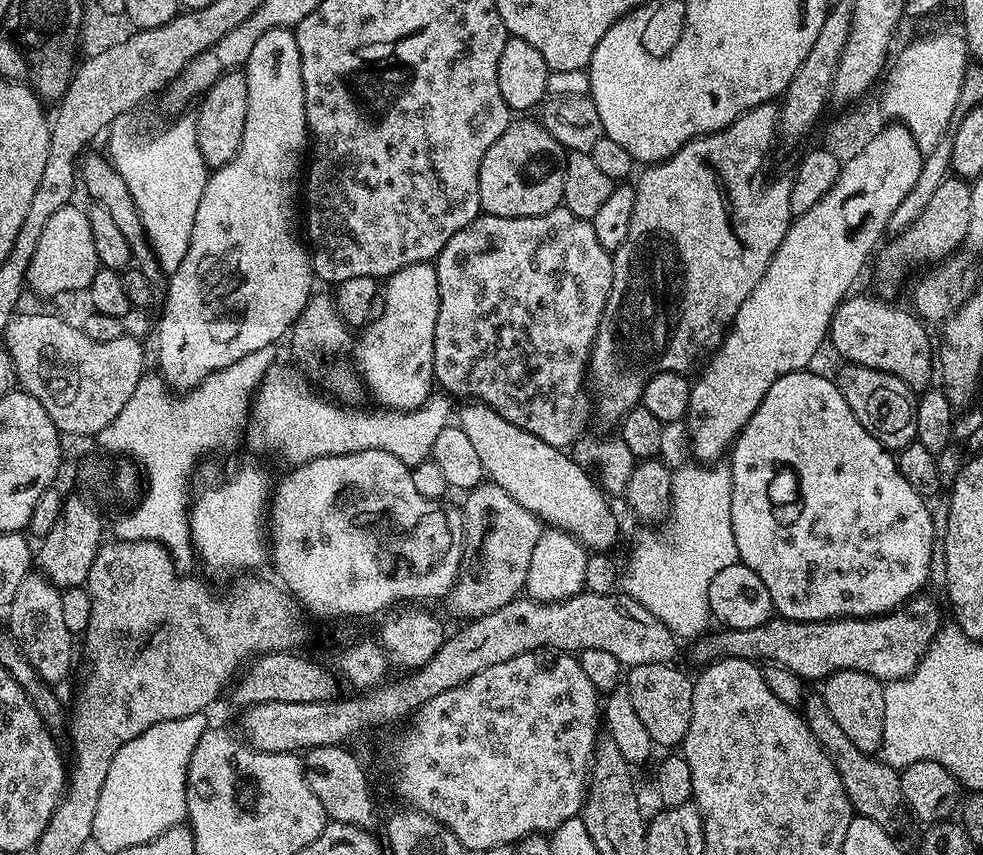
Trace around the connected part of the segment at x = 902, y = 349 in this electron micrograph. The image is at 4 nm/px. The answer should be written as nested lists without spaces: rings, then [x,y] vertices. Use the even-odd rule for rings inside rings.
[[[849,295],[836,307],[832,325],[828,328],[830,348],[832,344],[841,361],[894,374],[894,378],[906,382],[913,393],[923,393],[934,380],[934,340],[924,329],[927,328],[925,321],[907,307],[895,308],[876,296],[856,295]]]

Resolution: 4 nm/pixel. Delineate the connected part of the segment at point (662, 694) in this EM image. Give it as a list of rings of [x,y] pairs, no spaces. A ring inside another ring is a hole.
[[[647,664],[627,669],[626,687],[630,694],[630,702],[634,702],[634,710],[642,726],[650,733],[653,745],[660,744],[664,750],[672,750],[683,745],[686,730],[690,730],[690,714],[692,713],[693,677],[679,672],[672,664]]]

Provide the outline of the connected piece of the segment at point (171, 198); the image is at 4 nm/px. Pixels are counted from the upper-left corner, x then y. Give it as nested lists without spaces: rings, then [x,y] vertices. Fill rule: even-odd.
[[[133,110],[120,115],[112,123],[107,133],[106,152],[112,165],[122,174],[138,206],[159,267],[173,272],[189,248],[197,204],[201,201],[210,172],[198,149],[197,124],[193,115],[182,116],[158,131],[158,122],[154,117],[140,114]]]

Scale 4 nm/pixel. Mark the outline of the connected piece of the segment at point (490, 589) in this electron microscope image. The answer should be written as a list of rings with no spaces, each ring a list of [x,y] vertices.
[[[482,482],[471,489],[462,503],[464,513],[464,557],[456,584],[446,597],[448,608],[465,621],[485,616],[506,602],[517,599],[525,591],[526,570],[542,531],[542,521],[530,510],[518,506],[502,486]]]

